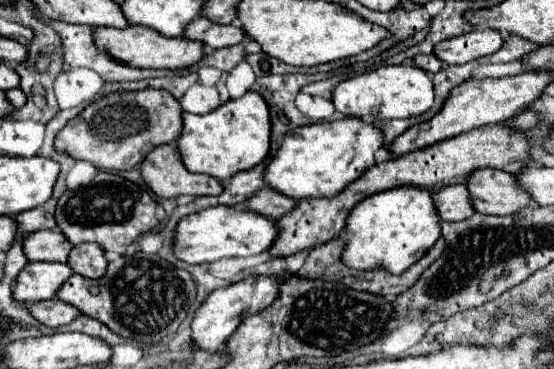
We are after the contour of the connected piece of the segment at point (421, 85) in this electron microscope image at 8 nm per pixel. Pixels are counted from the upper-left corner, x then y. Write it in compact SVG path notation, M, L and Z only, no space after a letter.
M387 65L341 81L335 85L331 101L335 109L345 117L359 117L365 121L417 117L433 105L431 77L415 65Z

